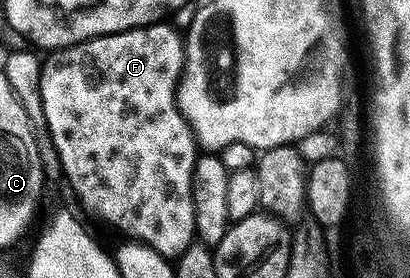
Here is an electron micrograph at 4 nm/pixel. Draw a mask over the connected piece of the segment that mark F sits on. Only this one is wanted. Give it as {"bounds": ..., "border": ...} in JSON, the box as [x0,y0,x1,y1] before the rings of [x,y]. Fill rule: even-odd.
{"bounds":[41,23,197,259],"border":[[[168,23],[141,25],[133,29],[126,29],[124,33],[107,33],[103,37],[94,37],[67,49],[56,49],[50,54],[51,58],[43,61],[41,71],[41,103],[45,107],[45,123],[51,132],[53,143],[57,147],[57,155],[61,159],[61,167],[66,184],[71,184],[75,197],[91,212],[103,220],[108,221],[115,229],[127,233],[128,238],[141,241],[144,245],[153,247],[163,257],[178,259],[180,255],[196,240],[195,208],[193,207],[193,171],[197,156],[197,142],[191,125],[179,109],[179,79],[183,76],[183,60],[185,59],[185,37]]]}

